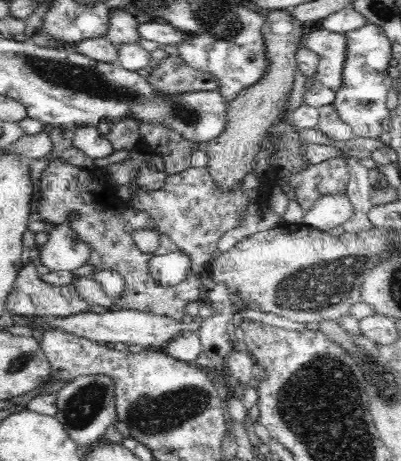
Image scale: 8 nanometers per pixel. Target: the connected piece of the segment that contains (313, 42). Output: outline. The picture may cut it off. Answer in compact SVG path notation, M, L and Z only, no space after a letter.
M313 25L303 37L303 45L315 52L319 61L312 80L305 84L302 103L317 109L331 105L342 86L347 47L345 34Z

